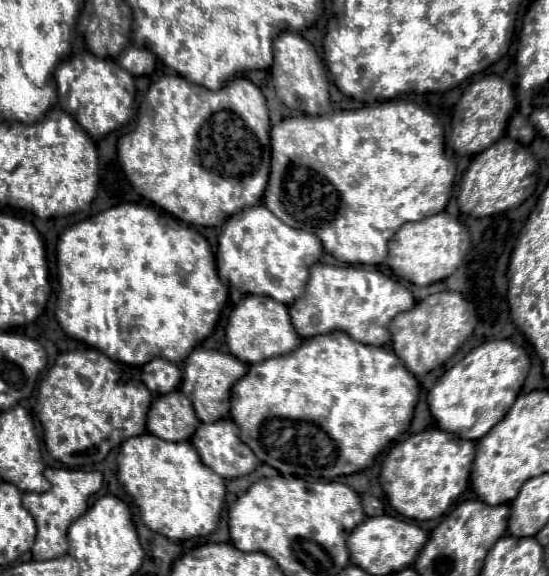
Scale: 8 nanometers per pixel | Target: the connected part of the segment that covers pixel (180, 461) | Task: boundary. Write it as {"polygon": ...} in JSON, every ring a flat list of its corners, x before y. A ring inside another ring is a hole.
{"polygon":[[151,433,131,437,129,441,123,441,119,449,117,477,137,505,143,523,171,541,209,535,219,525,227,493,225,479,207,465,201,465,201,459,189,441,169,443]]}

